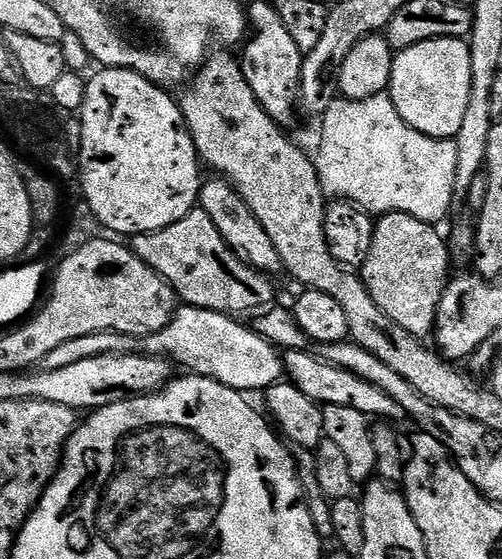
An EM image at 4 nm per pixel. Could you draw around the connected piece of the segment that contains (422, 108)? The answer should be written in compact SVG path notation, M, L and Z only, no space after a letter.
M461 39L421 40L416 46L401 49L394 58L388 95L410 126L428 137L455 139L462 128L471 92L471 54Z

